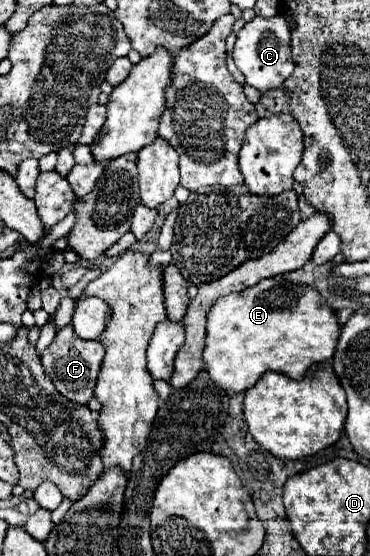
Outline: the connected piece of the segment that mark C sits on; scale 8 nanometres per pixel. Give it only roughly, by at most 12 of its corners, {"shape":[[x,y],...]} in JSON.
{"shape":[[283,16],[239,30],[233,60],[249,86],[267,92],[293,74]]}

